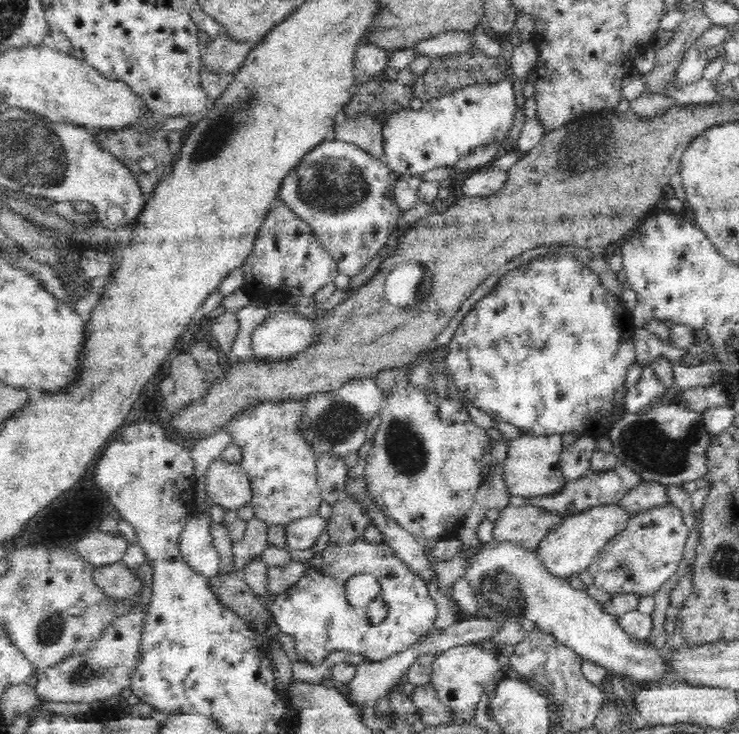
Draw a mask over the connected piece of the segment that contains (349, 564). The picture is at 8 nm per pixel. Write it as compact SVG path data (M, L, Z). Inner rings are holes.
M360 538L352 544L329 544L321 554L306 564L308 564L306 574L282 594L271 594L266 608L271 614L276 630L294 636L296 652L302 661L311 666L320 666L326 656L338 651L362 655L367 662L384 661L398 652L406 651L408 647L412 647L420 638L428 635L435 628L434 624L438 616L436 601L430 597L424 579L412 573L408 565L398 558L395 550L385 542L368 543L364 538ZM364 573L376 577L381 586L382 598L388 607L385 618L376 624L370 622L365 610L353 607L347 599L346 583L355 574Z

